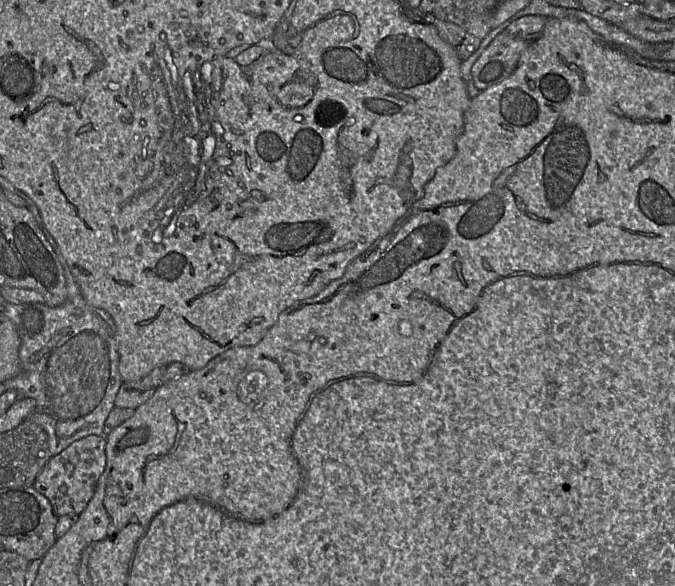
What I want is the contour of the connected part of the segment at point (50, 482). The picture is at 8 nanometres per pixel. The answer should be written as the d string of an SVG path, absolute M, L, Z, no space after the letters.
M91 434L73 441L57 455L52 456L39 475L33 486L51 503L54 513L60 517L66 514L81 514L94 495L98 480L106 467L106 436Z

